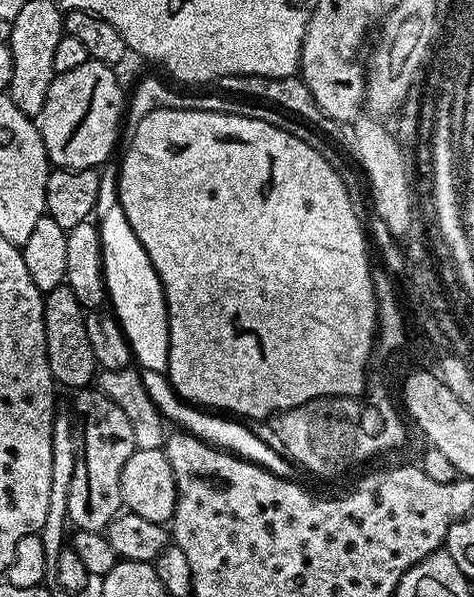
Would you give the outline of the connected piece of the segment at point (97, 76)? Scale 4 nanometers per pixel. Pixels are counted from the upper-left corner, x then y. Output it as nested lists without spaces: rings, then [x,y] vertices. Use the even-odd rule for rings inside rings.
[[[88,59],[73,71],[56,73],[49,83],[49,95],[37,118],[47,160],[61,169],[95,169],[115,149],[125,117],[125,95],[115,78],[116,70]]]

